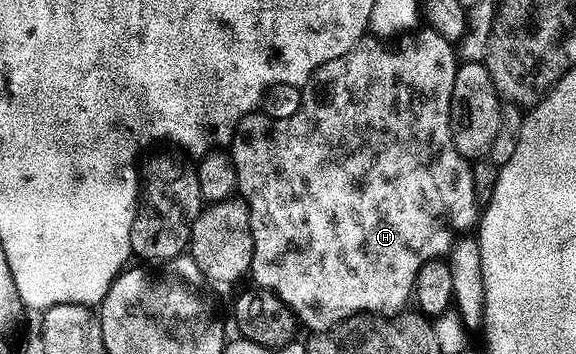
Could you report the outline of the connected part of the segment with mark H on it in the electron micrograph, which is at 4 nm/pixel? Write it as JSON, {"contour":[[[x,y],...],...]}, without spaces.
{"contour":[[[415,29],[390,41],[378,36],[361,38],[351,50],[344,52],[344,56],[324,64],[314,73],[312,85],[296,116],[269,118],[267,114],[255,112],[244,116],[234,130],[228,153],[236,168],[238,194],[250,209],[252,224],[254,251],[249,277],[254,278],[253,285],[257,289],[276,295],[287,311],[307,326],[307,331],[331,330],[336,324],[358,314],[397,316],[403,313],[411,301],[420,268],[429,262],[445,259],[456,245],[454,234],[461,230],[473,231],[479,225],[480,203],[473,184],[473,165],[456,148],[452,132],[452,84],[456,84],[460,58],[455,43],[448,41],[439,31],[422,29]]]}

